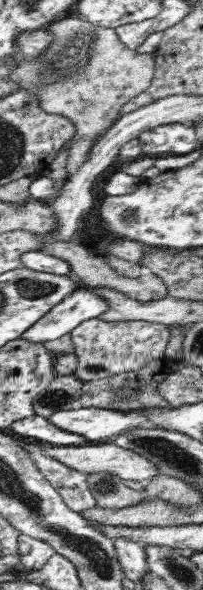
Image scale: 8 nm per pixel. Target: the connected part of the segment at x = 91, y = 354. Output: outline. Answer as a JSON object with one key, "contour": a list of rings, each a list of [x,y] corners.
{"contour":[[[100,318],[85,320],[72,332],[72,343],[76,356],[74,375],[81,381],[100,380],[121,372],[136,371],[164,359],[169,328],[166,325],[145,321],[106,321]]]}

